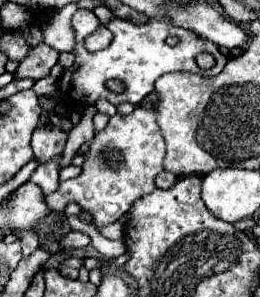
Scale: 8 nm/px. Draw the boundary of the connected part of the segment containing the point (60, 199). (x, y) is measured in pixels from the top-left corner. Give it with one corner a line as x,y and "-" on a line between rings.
137,106
127,116
115,114
111,116
107,128
97,132
91,140
89,152
85,154
85,162
81,166
81,174
61,182
57,192
45,196
45,202
53,214
63,214
65,208
75,202
81,206
81,210
93,216
97,226
117,222
133,206
135,200
155,190
155,176
163,170
163,156
165,140
153,110

